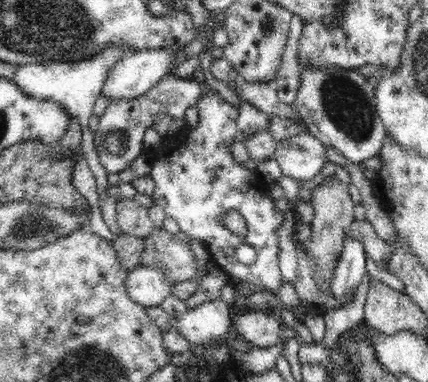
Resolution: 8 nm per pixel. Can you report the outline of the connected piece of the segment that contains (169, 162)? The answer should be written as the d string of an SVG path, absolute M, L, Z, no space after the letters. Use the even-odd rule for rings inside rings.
M213 90L195 105L199 112L197 126L183 126L181 140L177 141L177 137L175 141L161 140L157 147L152 148L150 175L154 181L154 203L177 222L182 236L203 240L211 260L231 278L253 284L257 289L263 288L269 294L277 294L283 282L279 270L277 229L285 223L284 211L278 210L276 200L269 196L268 182L256 171L237 162L231 154L231 145L240 138L237 131L239 108ZM159 155L163 155L163 163ZM227 211L242 213L247 223L247 236L237 236L221 224L221 217L227 215ZM243 244L257 252L252 265L245 266L236 259L236 249Z

